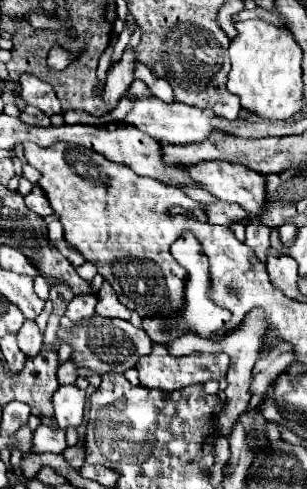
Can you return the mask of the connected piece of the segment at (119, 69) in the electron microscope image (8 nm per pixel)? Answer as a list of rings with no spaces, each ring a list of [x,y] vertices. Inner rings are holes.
[[[125,51],[123,59],[109,69],[105,91],[103,91],[103,101],[107,103],[109,113],[117,107],[117,103],[121,101],[121,97],[127,93],[129,85],[133,83],[133,69],[135,69],[133,51]]]

